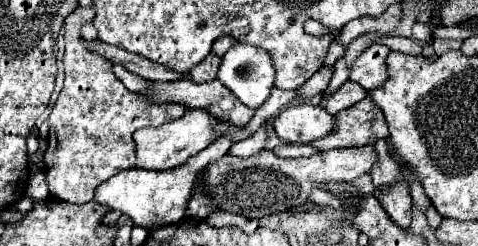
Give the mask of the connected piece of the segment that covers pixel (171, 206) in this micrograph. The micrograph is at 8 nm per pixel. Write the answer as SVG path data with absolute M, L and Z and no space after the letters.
M218 138L208 148L204 148L194 158L190 158L186 164L170 168L170 170L162 170L162 172L140 170L140 168L122 170L98 186L94 200L110 206L112 210L118 210L120 214L130 216L134 220L134 224L138 224L142 228L150 228L150 226L154 226L154 222L174 224L174 222L182 220L186 214L188 200L192 194L192 186L194 186L198 172L202 172L210 162L216 162L218 158L228 154L230 146L232 144L228 138Z

